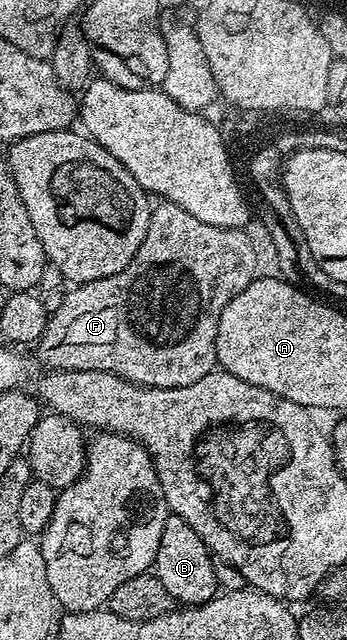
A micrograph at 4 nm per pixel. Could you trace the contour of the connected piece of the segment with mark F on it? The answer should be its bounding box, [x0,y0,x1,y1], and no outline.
[35,201,253,389]

